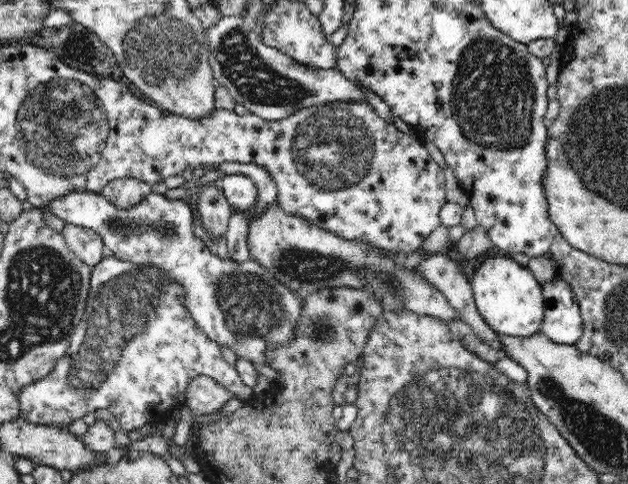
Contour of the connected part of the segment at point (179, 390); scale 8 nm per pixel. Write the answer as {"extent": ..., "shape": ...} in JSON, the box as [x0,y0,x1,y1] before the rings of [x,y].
{"extent":[18,255,253,432],"shape":[[[114,255],[102,258],[98,264],[93,266],[89,297],[87,298],[85,306],[86,312],[82,321],[74,327],[70,335],[66,354],[54,364],[54,368],[48,376],[44,376],[42,380],[36,380],[36,382],[32,382],[32,384],[28,384],[28,386],[24,386],[24,388],[20,390],[18,401],[20,401],[21,417],[26,422],[30,422],[34,425],[54,425],[60,427],[60,429],[65,429],[66,424],[70,424],[72,421],[82,418],[85,414],[88,414],[88,412],[95,412],[98,408],[107,408],[115,416],[115,422],[120,422],[124,432],[133,431],[141,428],[144,424],[150,424],[150,418],[154,418],[156,412],[160,414],[160,418],[164,416],[164,420],[170,417],[172,411],[182,405],[177,398],[186,396],[186,390],[188,390],[190,380],[201,375],[209,376],[218,381],[220,385],[230,390],[234,398],[242,398],[244,400],[250,398],[253,394],[252,387],[246,386],[243,383],[235,366],[230,365],[222,356],[221,346],[210,339],[210,337],[200,329],[198,323],[191,318],[189,310],[186,309],[186,305],[184,305],[184,296],[186,296],[186,289],[182,287],[182,283],[170,281],[170,277],[156,266],[136,264],[132,261],[126,261],[126,259],[116,258]]]}

